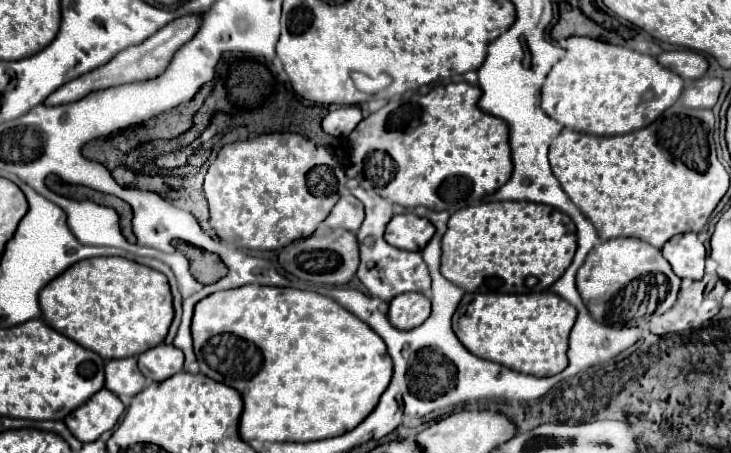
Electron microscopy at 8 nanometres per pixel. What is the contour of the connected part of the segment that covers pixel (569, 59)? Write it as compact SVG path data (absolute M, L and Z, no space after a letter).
M568 38L566 56L556 62L542 86L542 110L584 134L614 136L640 130L652 124L666 108L670 108L680 92L684 80L662 68L656 58L640 54L628 46L614 46L594 38Z

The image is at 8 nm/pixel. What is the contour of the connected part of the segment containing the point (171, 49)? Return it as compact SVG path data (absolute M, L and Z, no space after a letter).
M182 16L174 22L170 22L168 26L164 26L162 30L158 30L154 36L150 36L148 40L144 40L142 44L138 46L130 46L126 50L122 50L118 56L114 56L108 64L88 72L88 74L82 74L78 76L76 80L72 82L66 82L62 88L58 88L56 92L52 92L44 104L48 106L56 106L56 104L64 104L64 102L76 102L80 98L84 98L86 94L94 92L94 90L104 90L104 88L110 88L110 86L118 86L118 84L128 84L128 82L138 82L138 80L148 80L148 78L154 78L158 74L164 72L164 68L168 66L168 62L172 60L174 52L186 44L198 30L200 26L200 18L198 16Z

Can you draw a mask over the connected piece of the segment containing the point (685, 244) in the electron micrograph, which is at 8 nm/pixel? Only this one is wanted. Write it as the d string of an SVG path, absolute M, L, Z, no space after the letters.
M676 234L672 236L664 248L662 248L664 258L670 262L672 270L680 278L692 278L700 280L704 276L704 258L706 258L706 248L700 242L698 234Z

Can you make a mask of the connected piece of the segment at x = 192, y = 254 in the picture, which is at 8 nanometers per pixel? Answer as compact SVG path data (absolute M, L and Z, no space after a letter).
M180 244L178 250L190 260L190 272L202 284L214 284L220 278L224 278L228 272L226 264L212 252L206 252L190 244Z

